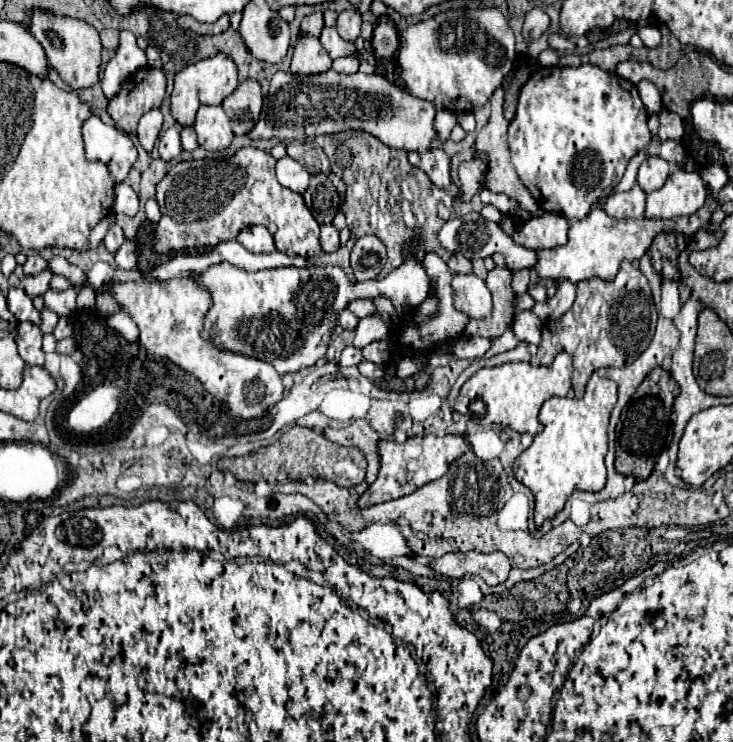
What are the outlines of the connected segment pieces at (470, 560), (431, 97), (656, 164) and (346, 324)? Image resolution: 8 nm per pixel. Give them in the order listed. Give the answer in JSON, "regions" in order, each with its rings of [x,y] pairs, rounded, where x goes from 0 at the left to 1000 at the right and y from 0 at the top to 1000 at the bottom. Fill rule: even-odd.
{"regions":[[[[623,744],[607,747],[588,757],[591,768],[610,779],[632,779],[634,774],[656,776],[667,790],[678,790],[694,776],[694,755],[686,744]]],[[[623,11],[555,35],[544,49],[542,81],[555,121],[596,146],[656,146],[700,92],[703,49],[681,11]],[[664,65],[664,84],[662,70]]],[[[885,210],[874,224],[872,224],[872,251],[877,253],[877,259],[891,259],[896,253],[902,253],[913,237],[913,221],[899,213],[899,210]]],[[[471,415],[471,418],[462,423],[462,437],[465,437],[471,445],[484,445],[487,437],[490,437],[490,429],[487,429],[479,418]]]]}

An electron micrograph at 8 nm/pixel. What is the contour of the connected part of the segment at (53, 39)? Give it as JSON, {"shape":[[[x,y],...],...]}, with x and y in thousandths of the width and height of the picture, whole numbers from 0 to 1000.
{"shape":[[[40,11],[37,19],[42,24],[40,43],[53,54],[53,59],[59,59],[70,92],[75,92],[80,102],[91,113],[97,113],[100,121],[127,116],[135,105],[135,86],[138,86],[138,57],[132,40],[113,27],[80,22],[61,11]]]}

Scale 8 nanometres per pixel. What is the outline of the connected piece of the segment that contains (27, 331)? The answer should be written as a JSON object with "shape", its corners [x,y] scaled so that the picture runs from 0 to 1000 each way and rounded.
{"shape":[[[29,434],[23,442],[23,466],[26,466],[26,480],[40,491],[40,493],[59,493],[61,491],[61,474],[56,469],[56,445],[45,434]]]}

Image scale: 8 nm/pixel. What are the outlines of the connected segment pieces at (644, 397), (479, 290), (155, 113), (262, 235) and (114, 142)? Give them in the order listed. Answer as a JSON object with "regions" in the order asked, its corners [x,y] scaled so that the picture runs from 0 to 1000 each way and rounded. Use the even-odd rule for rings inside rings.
{"regions":[[[[902,493],[891,496],[880,507],[874,520],[864,531],[861,542],[853,547],[847,566],[842,571],[842,606],[844,606],[844,612],[850,609],[850,615],[855,615],[855,617],[847,617],[847,615],[839,617],[842,636],[861,639],[869,647],[883,644],[891,636],[896,615],[905,606],[910,606],[910,601],[915,598],[915,590],[918,590],[915,555],[918,555],[918,542],[921,542],[924,531],[926,531],[924,515]]],[[[648,369],[618,372],[618,402],[621,415],[640,429],[664,429],[670,423],[670,394]]],[[[217,146],[203,148],[201,154],[192,156],[192,162],[190,162],[190,173],[187,173],[187,186],[190,186],[192,197],[195,197],[201,205],[209,202],[209,194],[214,191],[220,167],[222,167],[222,154],[220,154]]],[[[359,305],[334,307],[332,313],[326,313],[323,326],[329,326],[345,342],[370,342],[378,337],[370,313],[364,313],[364,307]]],[[[124,156],[113,167],[113,189],[119,216],[143,218],[157,245],[165,248],[187,216],[187,199],[179,183],[151,167],[143,167],[135,156]]]]}

